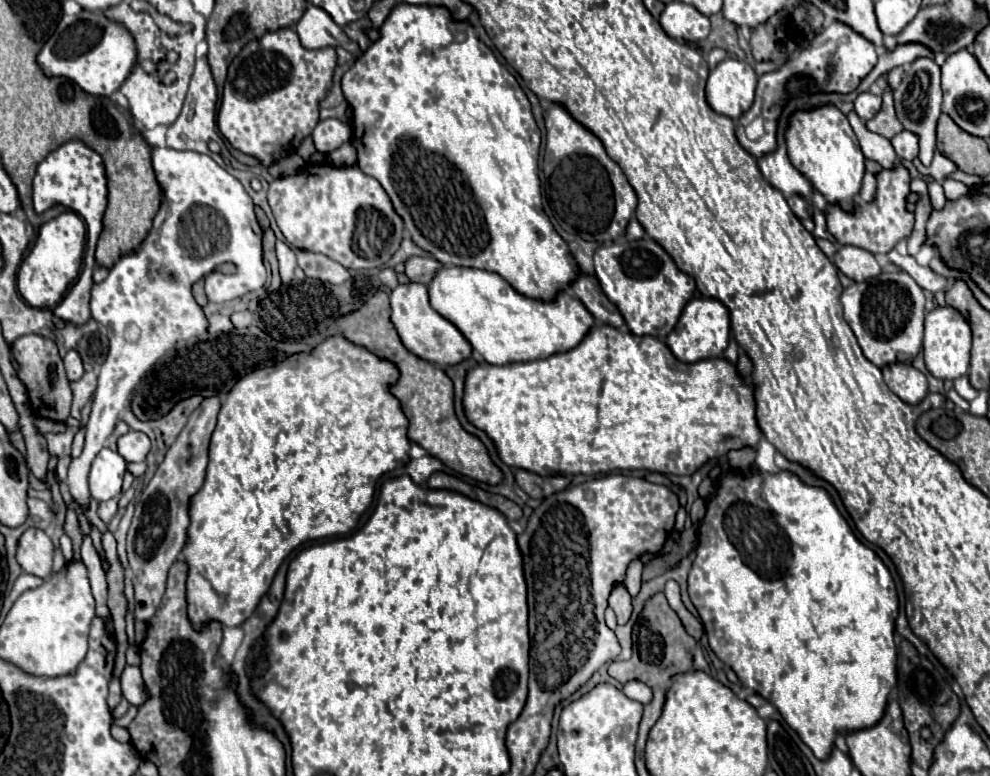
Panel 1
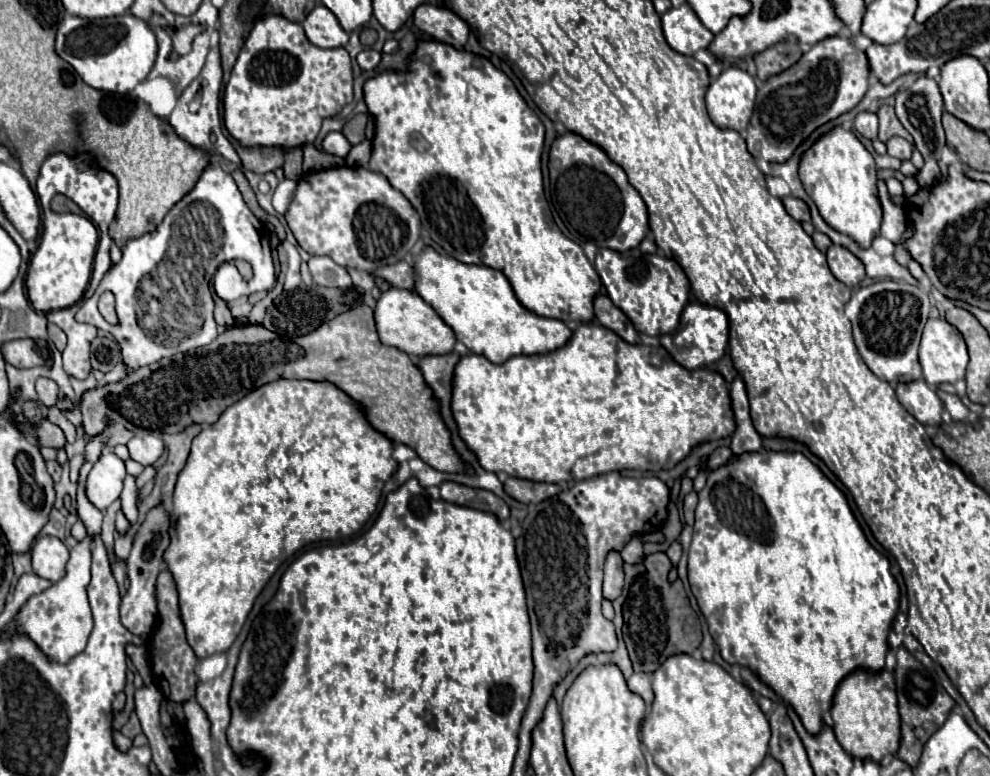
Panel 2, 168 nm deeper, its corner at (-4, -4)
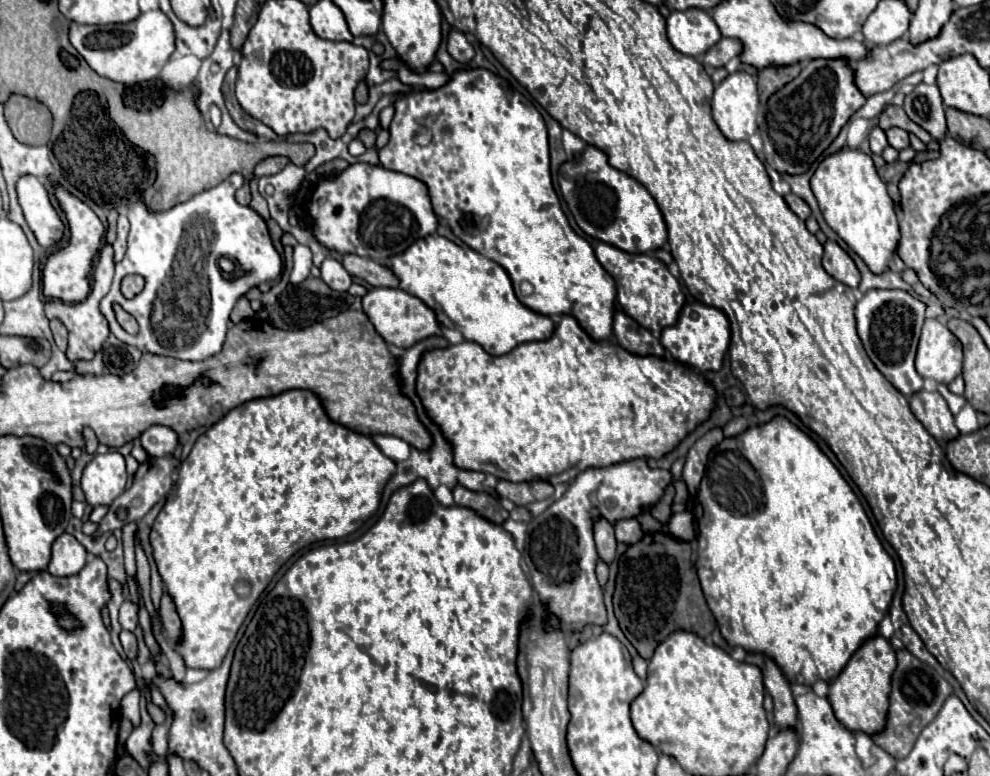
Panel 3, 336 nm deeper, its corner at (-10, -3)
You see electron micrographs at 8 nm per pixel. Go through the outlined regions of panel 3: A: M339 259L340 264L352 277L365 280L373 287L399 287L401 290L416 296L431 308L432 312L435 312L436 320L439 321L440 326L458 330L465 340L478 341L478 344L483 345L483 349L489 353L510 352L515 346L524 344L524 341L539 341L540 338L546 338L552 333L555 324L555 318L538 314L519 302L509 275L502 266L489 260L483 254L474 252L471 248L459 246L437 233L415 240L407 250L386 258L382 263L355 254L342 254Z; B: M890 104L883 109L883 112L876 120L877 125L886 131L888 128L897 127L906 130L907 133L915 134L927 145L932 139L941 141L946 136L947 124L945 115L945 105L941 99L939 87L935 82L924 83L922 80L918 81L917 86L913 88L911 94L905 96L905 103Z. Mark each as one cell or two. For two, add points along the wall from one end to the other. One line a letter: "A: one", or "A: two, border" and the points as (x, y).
A: two, border (381, 264), (398, 281), (398, 286)
B: two, border (901, 104), (902, 109), (932, 138)

